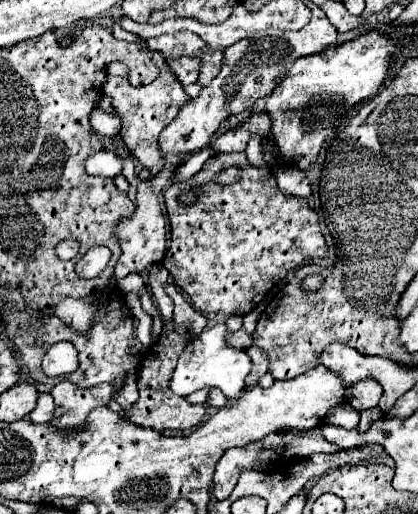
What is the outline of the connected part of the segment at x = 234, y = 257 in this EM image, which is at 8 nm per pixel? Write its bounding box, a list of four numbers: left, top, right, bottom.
[164,152,328,316]

